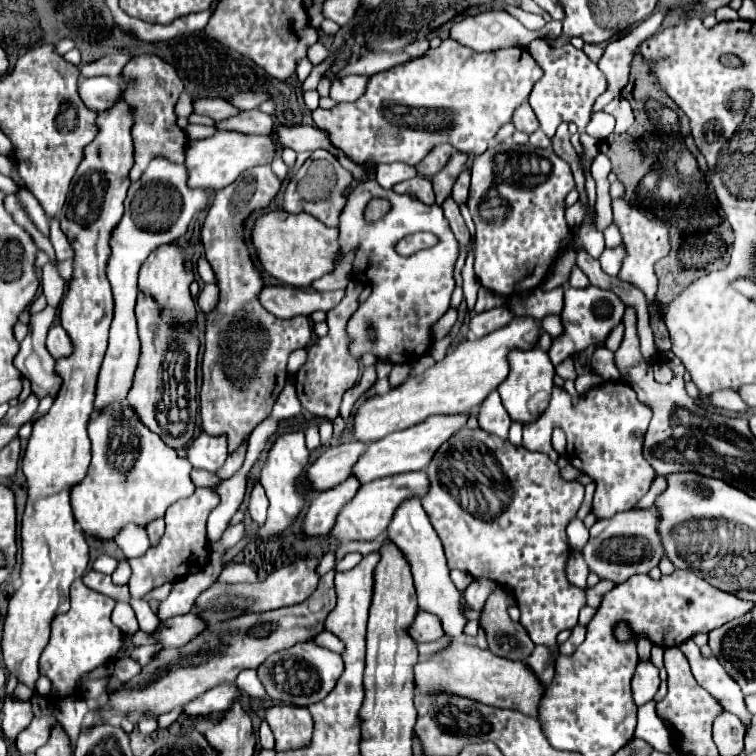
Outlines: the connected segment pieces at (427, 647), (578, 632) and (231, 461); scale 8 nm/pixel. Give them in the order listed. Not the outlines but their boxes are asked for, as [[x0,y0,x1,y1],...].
[[417,638,452,655],[564,625,586,655],[218,447,246,479]]

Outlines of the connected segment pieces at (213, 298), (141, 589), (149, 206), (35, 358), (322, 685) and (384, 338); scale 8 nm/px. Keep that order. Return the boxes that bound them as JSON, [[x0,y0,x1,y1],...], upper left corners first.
[[198,285,218,313],[128,489,218,607],[94,157,210,415],[14,307,62,399],[258,643,344,707],[340,179,458,363]]

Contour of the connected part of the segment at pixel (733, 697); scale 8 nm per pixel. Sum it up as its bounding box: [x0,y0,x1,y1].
[678,639,752,733]

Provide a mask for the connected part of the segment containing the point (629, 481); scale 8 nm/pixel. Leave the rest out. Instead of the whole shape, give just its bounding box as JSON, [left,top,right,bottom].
[524,381,656,519]

